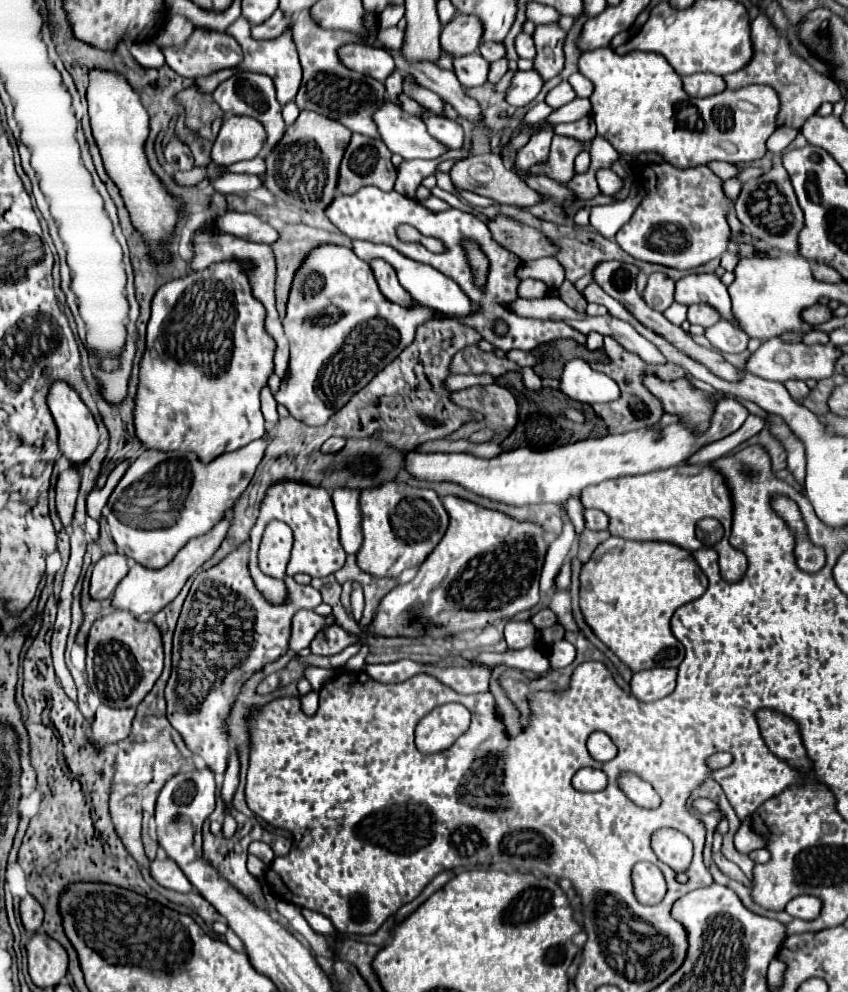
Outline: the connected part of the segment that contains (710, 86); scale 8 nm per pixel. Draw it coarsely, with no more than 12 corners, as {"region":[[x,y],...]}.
{"region":[[708,73],[682,77],[690,97],[724,91],[722,77]]}

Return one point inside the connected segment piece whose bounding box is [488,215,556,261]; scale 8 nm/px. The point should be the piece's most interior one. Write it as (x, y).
(529, 244)

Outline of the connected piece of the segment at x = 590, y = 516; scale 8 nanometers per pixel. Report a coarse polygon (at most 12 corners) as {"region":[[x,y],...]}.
{"region":[[586,509],[586,529],[606,529],[608,517]]}

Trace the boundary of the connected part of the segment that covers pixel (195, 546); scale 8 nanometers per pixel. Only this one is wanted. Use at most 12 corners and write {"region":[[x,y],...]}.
{"region":[[230,509],[162,569],[136,563],[112,605],[134,617],[168,605],[226,539]]}

